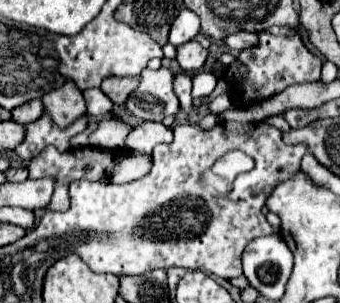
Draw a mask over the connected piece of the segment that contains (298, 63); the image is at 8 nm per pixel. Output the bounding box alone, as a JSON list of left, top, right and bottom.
[232,26,322,108]

